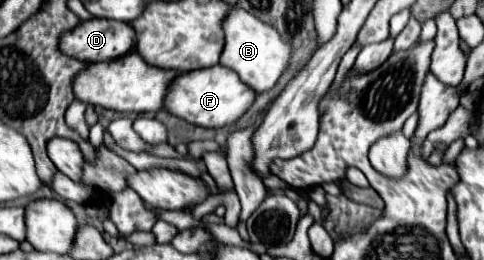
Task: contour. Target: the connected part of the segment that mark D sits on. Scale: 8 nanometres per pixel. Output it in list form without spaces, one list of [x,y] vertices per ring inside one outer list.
[[[91,18],[65,32],[59,50],[81,62],[115,60],[135,48],[135,32],[125,22]]]

